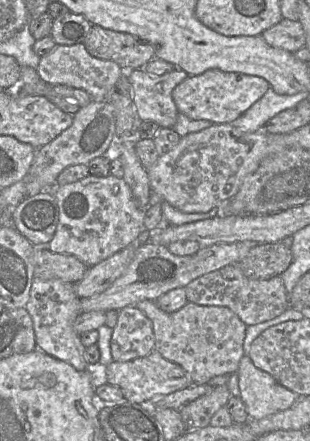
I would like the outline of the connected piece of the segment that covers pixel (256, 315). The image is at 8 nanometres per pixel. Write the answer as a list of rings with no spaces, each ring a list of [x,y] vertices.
[[[234,264],[196,278],[185,287],[185,292],[189,302],[229,308],[247,326],[271,320],[289,308],[288,294],[280,275],[267,280],[249,279]]]

